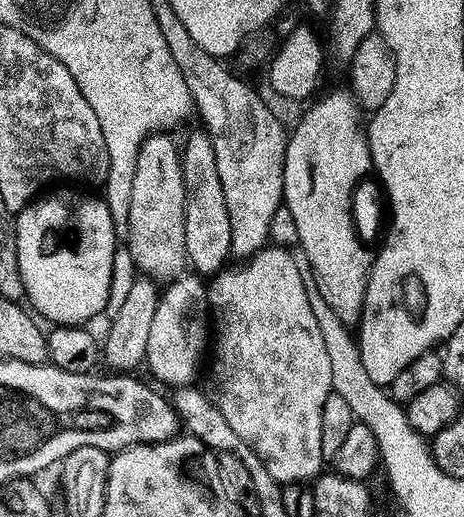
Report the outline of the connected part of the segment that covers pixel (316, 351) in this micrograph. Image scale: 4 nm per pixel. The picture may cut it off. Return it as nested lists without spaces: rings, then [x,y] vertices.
[[[267,245],[249,259],[255,267],[247,267],[234,275],[230,269],[223,269],[210,280],[207,289],[209,315],[213,320],[213,351],[215,360],[211,363],[211,391],[209,398],[212,405],[229,421],[229,429],[237,433],[239,442],[251,450],[252,456],[269,469],[269,477],[273,477],[280,485],[288,483],[307,483],[314,480],[324,470],[325,460],[321,453],[321,409],[325,405],[325,397],[332,395],[331,370],[329,369],[329,353],[325,353],[325,337],[321,337],[321,329],[317,329],[317,317],[313,317],[313,309],[309,305],[309,297],[305,293],[305,285],[301,273],[295,268],[294,254],[288,248]]]

